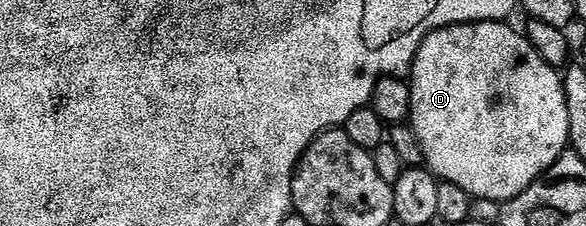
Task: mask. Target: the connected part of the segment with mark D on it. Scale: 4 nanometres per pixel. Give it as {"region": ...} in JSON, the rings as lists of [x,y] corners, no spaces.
{"region":[[[507,22],[499,23],[459,23],[453,27],[440,27],[436,31],[431,31],[424,38],[418,53],[412,62],[410,72],[410,105],[412,114],[410,116],[410,126],[418,137],[418,145],[422,145],[424,163],[427,170],[431,171],[437,179],[458,185],[458,189],[466,189],[466,193],[473,199],[489,199],[501,205],[509,199],[518,197],[534,181],[538,181],[555,165],[562,156],[569,150],[570,144],[570,113],[566,113],[566,93],[564,92],[564,81],[561,72],[555,67],[546,65],[542,57],[538,57],[538,51],[534,45],[530,45],[527,34],[515,31],[512,27],[507,27]]]}

